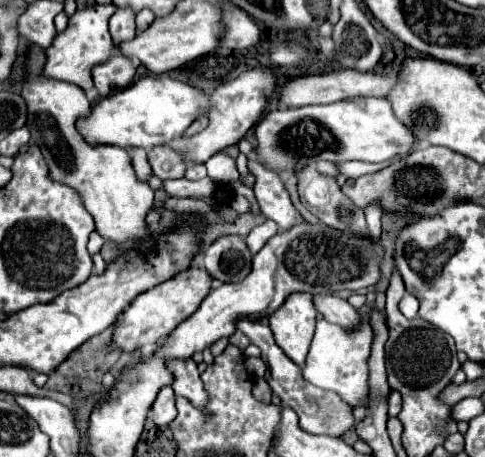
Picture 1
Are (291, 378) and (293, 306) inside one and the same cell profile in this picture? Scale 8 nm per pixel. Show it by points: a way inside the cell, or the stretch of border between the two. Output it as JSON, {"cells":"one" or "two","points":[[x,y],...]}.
{"cells":"two","points":[[266,320],[273,331],[275,342],[277,342],[279,348],[295,364],[302,367]]}

